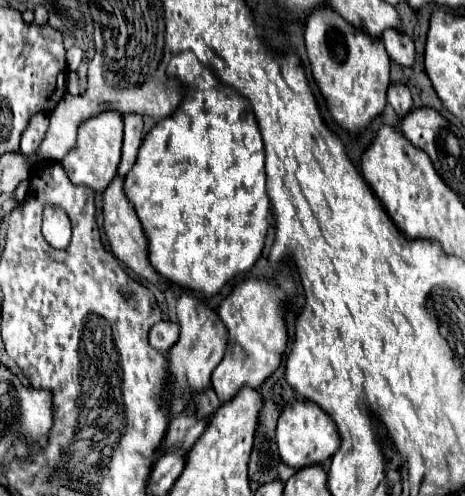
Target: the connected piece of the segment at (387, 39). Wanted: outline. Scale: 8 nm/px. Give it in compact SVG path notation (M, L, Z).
M384 31L382 35L388 57L400 67L414 65L414 43L408 35L396 35L396 31Z

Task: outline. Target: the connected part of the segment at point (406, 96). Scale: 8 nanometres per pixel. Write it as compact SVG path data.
M390 85L388 89L388 103L393 107L398 119L404 119L412 109L412 97L408 87L404 85Z

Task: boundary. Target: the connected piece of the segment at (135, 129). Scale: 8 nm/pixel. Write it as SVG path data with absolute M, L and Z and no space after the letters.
M128 113L124 117L124 147L122 147L122 163L120 163L120 177L124 177L138 155L138 149L142 145L142 117L138 113Z

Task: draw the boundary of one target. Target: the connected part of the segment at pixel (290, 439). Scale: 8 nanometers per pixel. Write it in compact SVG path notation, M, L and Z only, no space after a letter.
M296 399L288 407L284 407L278 427L276 427L276 443L280 459L294 469L310 467L310 465L322 465L326 463L340 447L340 435L334 425L334 421L312 403L306 403L304 399Z

